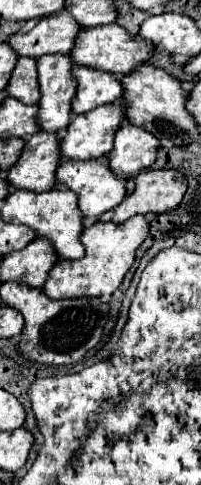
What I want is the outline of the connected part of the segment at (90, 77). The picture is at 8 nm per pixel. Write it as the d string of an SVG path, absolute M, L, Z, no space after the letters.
M74 67L72 75L76 79L76 93L72 99L72 111L76 115L88 113L100 105L114 103L122 97L122 85L112 73L102 73L98 69Z

